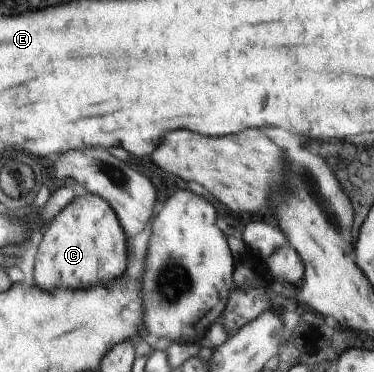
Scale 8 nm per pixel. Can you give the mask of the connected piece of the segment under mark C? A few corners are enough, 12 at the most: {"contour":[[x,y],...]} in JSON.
{"contour":[[74,196],[44,227],[34,283],[80,289],[124,271],[110,204]]}

